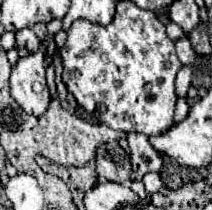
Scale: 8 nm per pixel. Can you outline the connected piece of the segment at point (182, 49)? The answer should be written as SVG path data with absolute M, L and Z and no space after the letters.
M183 38L183 40L177 42L177 56L179 56L179 60L185 66L191 66L195 62L195 52L193 52L193 48L191 48L191 44L189 44L187 38Z

